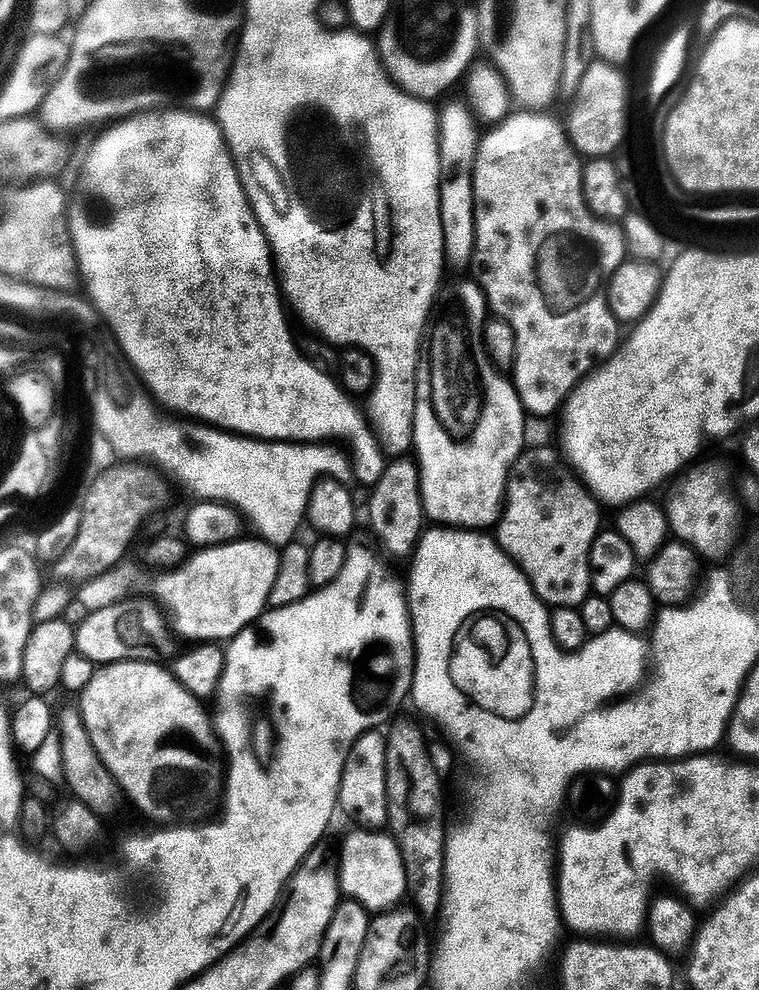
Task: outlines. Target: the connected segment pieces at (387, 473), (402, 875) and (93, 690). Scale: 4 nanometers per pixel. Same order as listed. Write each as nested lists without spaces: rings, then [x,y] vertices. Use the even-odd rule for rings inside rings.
[[[396,458],[385,467],[373,485],[373,494],[368,506],[370,524],[386,551],[394,556],[408,557],[415,551],[423,533],[425,521],[424,500],[421,498],[421,478],[419,465],[410,458]]]
[[[360,830],[352,832],[338,848],[340,886],[349,898],[367,908],[369,913],[385,913],[399,905],[400,899],[410,892],[410,871],[401,841],[394,835],[387,836],[384,830]]]
[[[139,658],[124,660],[120,664],[109,664],[101,667],[95,673],[93,680],[84,691],[79,693],[78,707],[86,730],[97,748],[98,754],[105,762],[111,761],[111,756],[120,752],[120,747],[128,740],[128,748],[132,750],[144,750],[144,747],[152,747],[161,743],[160,736],[164,738],[180,738],[176,736],[192,736],[196,740],[211,743],[214,738],[214,720],[203,708],[201,697],[192,696],[182,682],[178,682],[167,667],[159,668],[156,664],[143,664]]]

